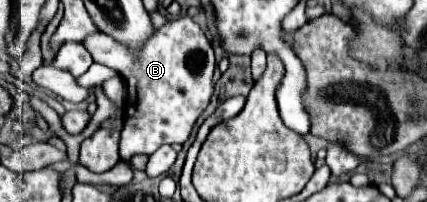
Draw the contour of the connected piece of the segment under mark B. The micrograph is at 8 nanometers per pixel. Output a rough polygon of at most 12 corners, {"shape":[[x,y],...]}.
{"shape":[[189,16],[135,52],[85,48],[127,80],[119,155],[183,144],[213,94],[215,54]]}

